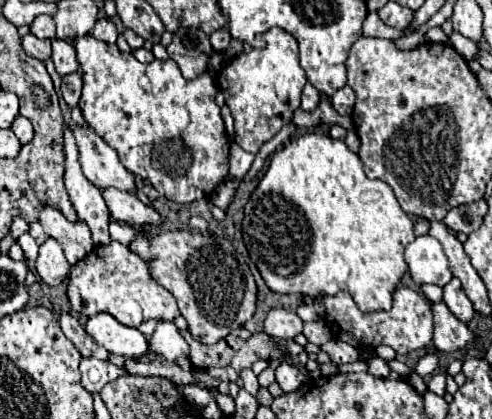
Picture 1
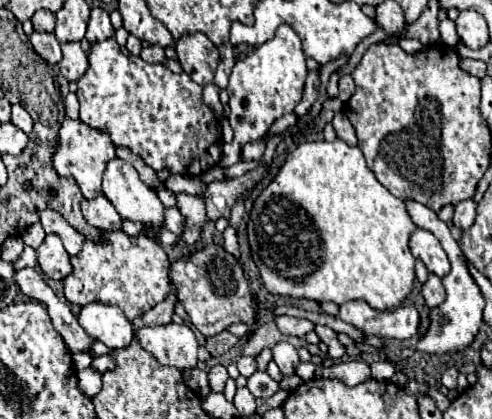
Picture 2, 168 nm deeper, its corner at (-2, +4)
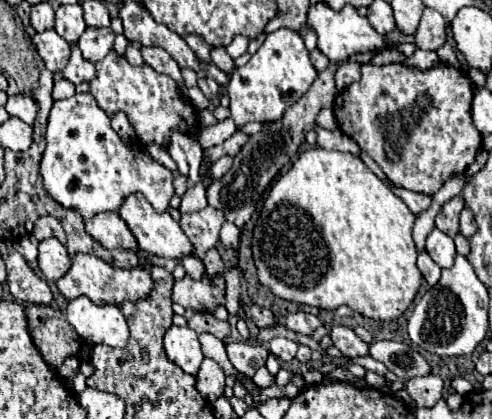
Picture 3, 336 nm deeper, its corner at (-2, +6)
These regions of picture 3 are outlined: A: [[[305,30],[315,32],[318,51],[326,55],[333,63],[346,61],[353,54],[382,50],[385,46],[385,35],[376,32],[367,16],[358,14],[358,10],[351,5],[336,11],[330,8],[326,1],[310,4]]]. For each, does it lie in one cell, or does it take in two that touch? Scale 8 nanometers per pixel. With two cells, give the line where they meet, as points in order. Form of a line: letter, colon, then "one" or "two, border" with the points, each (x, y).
A: one

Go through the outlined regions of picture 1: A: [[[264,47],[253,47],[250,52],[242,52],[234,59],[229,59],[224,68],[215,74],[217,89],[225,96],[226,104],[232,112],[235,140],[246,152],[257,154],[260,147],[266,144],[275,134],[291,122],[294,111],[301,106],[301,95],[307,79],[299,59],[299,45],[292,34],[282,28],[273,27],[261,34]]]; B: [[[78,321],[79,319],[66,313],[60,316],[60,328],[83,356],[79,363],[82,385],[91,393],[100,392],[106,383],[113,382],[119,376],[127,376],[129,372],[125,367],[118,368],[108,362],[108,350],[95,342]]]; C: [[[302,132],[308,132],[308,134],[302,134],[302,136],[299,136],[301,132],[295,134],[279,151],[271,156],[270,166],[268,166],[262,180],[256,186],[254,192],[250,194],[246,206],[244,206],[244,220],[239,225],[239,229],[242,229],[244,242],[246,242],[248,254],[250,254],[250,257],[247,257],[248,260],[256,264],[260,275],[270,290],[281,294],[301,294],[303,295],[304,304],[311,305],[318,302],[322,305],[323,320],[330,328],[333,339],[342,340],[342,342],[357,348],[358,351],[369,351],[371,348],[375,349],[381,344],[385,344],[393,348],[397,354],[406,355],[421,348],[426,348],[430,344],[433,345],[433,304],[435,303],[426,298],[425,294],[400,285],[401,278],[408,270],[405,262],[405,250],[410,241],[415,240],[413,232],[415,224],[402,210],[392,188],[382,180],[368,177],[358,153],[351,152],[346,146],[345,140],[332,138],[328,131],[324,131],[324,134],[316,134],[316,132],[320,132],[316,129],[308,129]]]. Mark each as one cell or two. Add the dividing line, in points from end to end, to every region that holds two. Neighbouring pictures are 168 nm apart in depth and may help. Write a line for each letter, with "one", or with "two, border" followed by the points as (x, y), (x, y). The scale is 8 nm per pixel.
A: one
B: two, border (83, 357), (92, 355), (107, 361)
C: two, border (399, 285), (391, 292), (389, 310), (364, 311), (344, 291), (333, 295), (303, 296)

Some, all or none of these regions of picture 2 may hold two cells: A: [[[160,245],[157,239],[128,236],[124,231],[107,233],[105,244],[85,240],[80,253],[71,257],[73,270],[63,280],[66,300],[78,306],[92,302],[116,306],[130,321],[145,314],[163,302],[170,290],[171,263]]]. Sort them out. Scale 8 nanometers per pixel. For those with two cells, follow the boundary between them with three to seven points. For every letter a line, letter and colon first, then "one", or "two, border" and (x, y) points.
A: one

